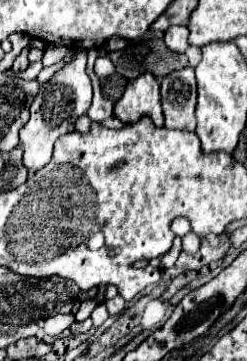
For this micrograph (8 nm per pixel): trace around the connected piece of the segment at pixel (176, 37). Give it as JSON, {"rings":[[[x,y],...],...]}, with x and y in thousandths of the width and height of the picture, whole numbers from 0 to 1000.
{"rings":[[[700,69],[668,86],[668,125],[700,141],[700,147],[749,147],[749,136],[765,130],[757,119],[765,102],[765,80],[757,69]]]}

